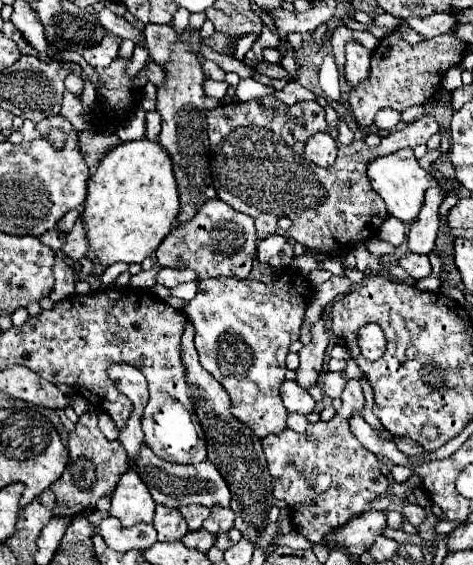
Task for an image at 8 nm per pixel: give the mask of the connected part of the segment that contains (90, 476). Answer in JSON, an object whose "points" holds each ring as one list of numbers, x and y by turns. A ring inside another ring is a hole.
{"points":[[87,412,79,418,77,428,69,434,69,464,61,478,51,486,51,490,57,496,57,504,53,512,57,516,75,516,85,510,93,510,101,498,111,498,113,490,121,478,121,474,127,472,129,462,127,454,121,448,121,444,109,442,105,434,97,426,97,412]]}

